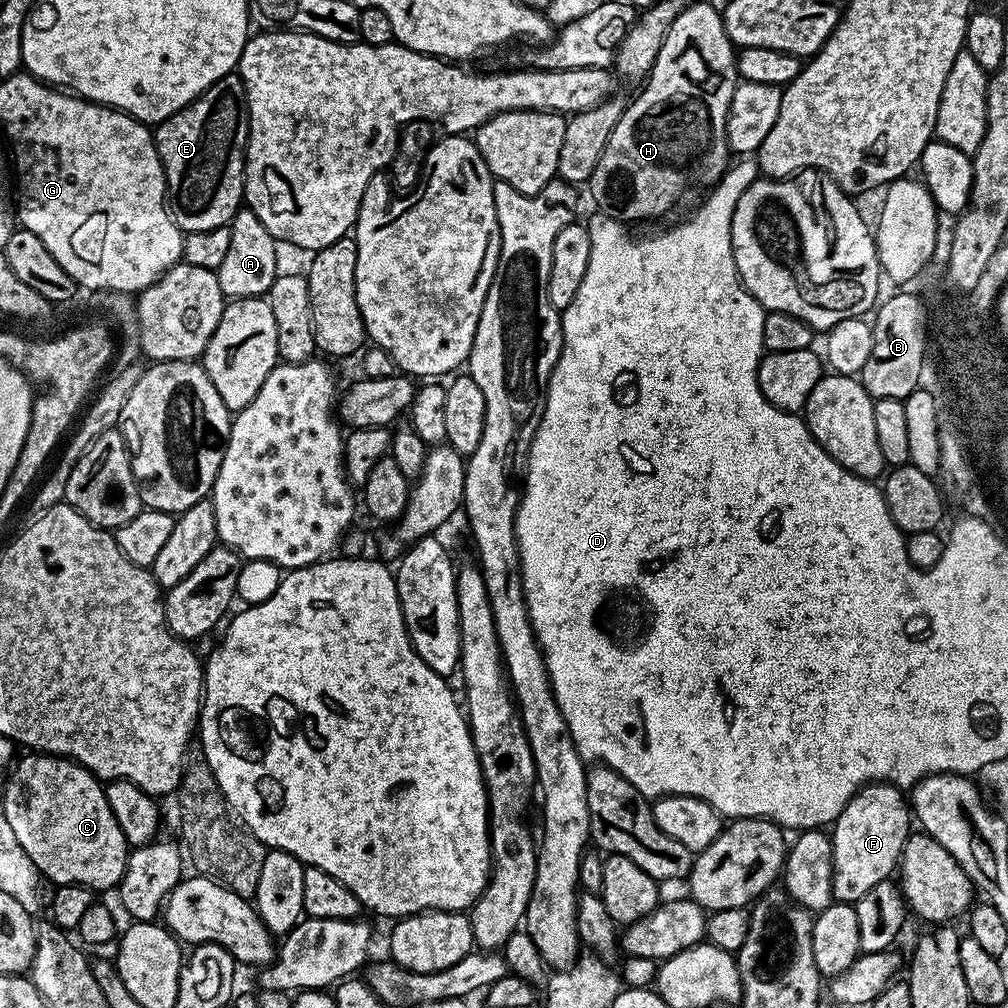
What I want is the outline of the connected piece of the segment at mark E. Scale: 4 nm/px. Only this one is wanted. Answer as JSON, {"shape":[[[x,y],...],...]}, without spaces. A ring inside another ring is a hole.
{"shape":[[[239,75],[222,77],[191,104],[160,121],[154,139],[164,167],[168,212],[180,231],[187,234],[231,224],[232,215],[240,211],[244,200],[244,154],[248,150],[248,99]]]}

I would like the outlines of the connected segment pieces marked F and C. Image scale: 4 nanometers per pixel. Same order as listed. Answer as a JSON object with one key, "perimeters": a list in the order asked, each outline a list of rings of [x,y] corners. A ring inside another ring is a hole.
{"perimeters":[[[[877,782],[867,784],[850,798],[850,802],[838,814],[830,828],[832,837],[832,899],[841,904],[855,905],[862,898],[862,894],[870,894],[878,882],[889,879],[897,871],[900,855],[910,835],[908,829],[910,820],[910,804],[905,793],[895,784]]],[[[24,754],[13,763],[7,780],[3,781],[6,822],[14,829],[14,835],[22,845],[22,850],[30,854],[41,877],[53,884],[85,884],[87,888],[115,889],[120,883],[124,867],[128,861],[130,845],[125,840],[118,822],[108,805],[108,793],[105,785],[71,758],[61,758],[51,754]]]]}

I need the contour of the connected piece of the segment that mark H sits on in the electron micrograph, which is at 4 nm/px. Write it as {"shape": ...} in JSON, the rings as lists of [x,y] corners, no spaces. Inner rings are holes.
{"shape":[[[689,3],[682,9],[678,14],[678,18],[670,26],[670,30],[658,50],[658,58],[654,62],[652,71],[648,73],[646,79],[643,81],[642,87],[644,89],[637,94],[636,101],[633,104],[629,103],[625,107],[618,126],[614,126],[614,134],[610,134],[610,142],[606,142],[606,150],[602,154],[602,158],[598,158],[598,166],[594,166],[594,174],[590,181],[592,200],[600,207],[597,209],[603,215],[621,222],[629,222],[628,220],[648,220],[651,216],[664,216],[683,198],[684,191],[687,188],[692,188],[695,184],[714,186],[720,181],[720,177],[730,167],[730,159],[728,160],[728,156],[730,157],[728,146],[728,111],[730,110],[730,102],[734,98],[734,90],[738,83],[736,58],[737,53],[734,51],[731,38],[728,37],[724,29],[724,17],[719,7],[715,8],[712,4]]]}

